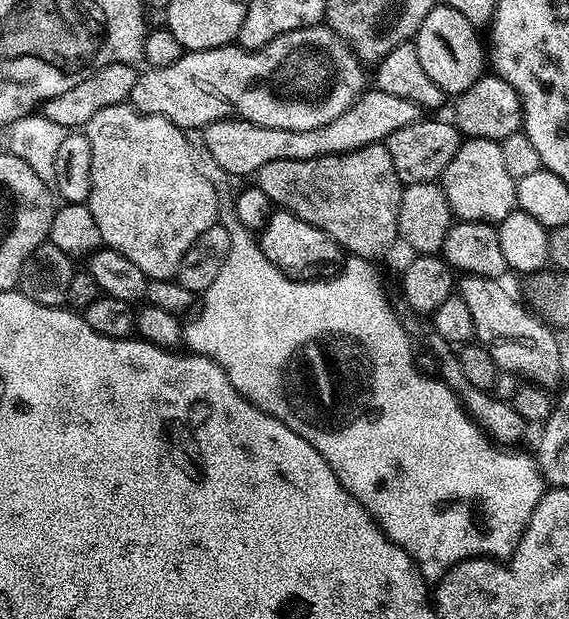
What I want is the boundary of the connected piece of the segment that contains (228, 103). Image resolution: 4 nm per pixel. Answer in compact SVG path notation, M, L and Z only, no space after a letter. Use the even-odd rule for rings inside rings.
M329 25L308 26L307 28L299 28L295 32L287 32L275 40L271 40L266 46L261 47L260 50L246 50L240 44L230 44L228 46L220 46L219 48L211 48L210 50L190 50L167 67L150 66L142 69L138 73L131 102L142 114L163 116L186 132L192 132L196 126L198 128L204 128L210 122L218 122L220 118L232 118L234 115L244 121L253 122L257 126L266 126L272 130L314 130L315 128L323 128L325 124L331 124L333 120L339 116L343 116L353 106L354 102L361 97L367 86L367 83L365 83L365 74L361 69L363 69L362 63L359 61L357 55L354 54L349 43L344 38L341 38L340 35L336 34Z

